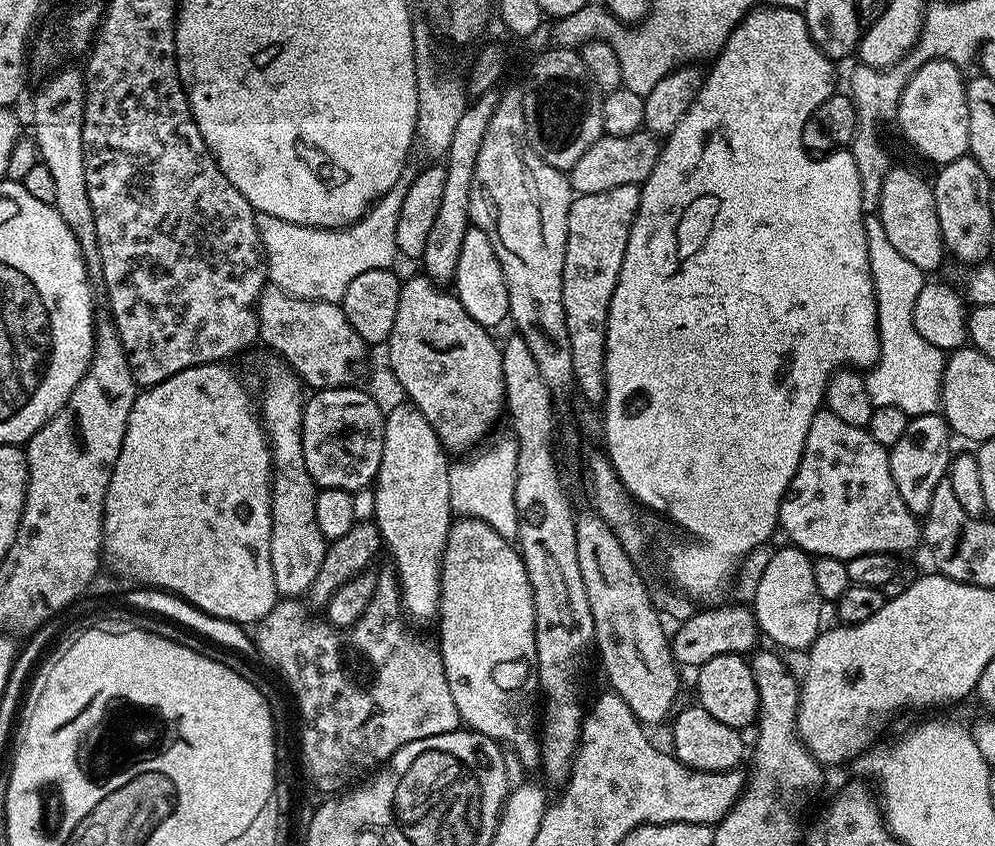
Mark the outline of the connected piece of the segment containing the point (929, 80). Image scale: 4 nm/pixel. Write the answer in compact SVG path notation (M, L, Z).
M931 60L922 65L906 82L900 95L895 123L900 124L904 136L925 156L933 160L936 166L943 166L962 158L968 152L970 138L970 114L966 102L966 76L963 76L961 65L949 60Z

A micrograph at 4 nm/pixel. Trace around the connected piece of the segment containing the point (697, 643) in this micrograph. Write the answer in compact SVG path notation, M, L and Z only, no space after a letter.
M724 602L719 606L693 611L692 617L677 628L680 629L676 633L673 631L670 636L672 658L677 665L684 667L685 664L691 670L699 670L706 662L710 662L710 658L718 658L718 654L751 653L757 647L756 639L762 636L751 607L740 602Z

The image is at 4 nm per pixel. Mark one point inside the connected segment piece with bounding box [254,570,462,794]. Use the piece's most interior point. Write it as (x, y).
(364, 690)

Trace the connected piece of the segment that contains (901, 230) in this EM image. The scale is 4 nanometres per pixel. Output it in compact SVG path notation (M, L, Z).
M889 167L882 182L882 194L878 215L882 227L886 229L886 238L908 261L914 262L918 270L931 274L946 257L942 226L938 226L938 210L934 206L932 185L923 180L916 172L908 168Z

